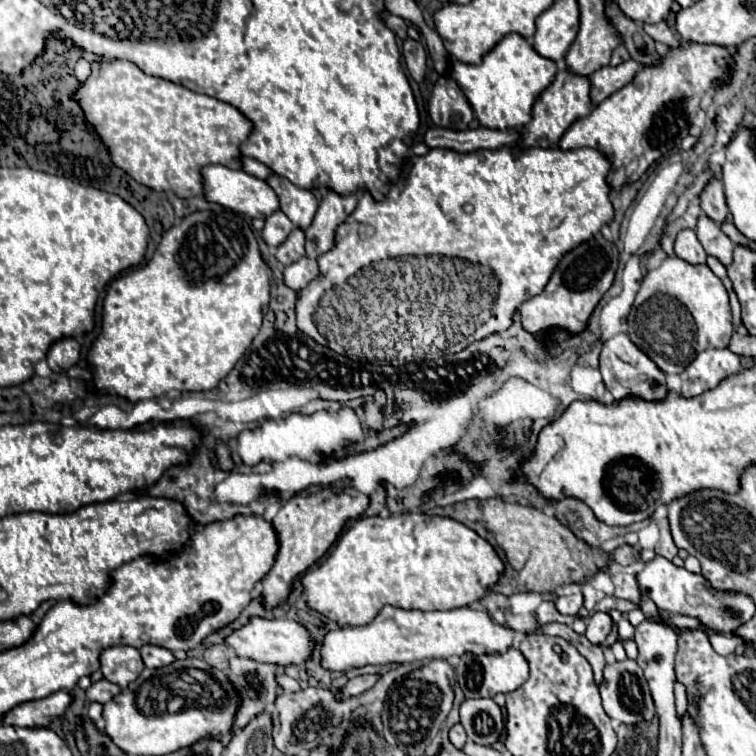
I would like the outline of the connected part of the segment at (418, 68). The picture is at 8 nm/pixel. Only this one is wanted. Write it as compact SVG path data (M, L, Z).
M407 38L407 40L403 40L403 58L405 58L407 70L413 76L413 80L421 82L425 76L425 68L427 68L425 48L417 40Z

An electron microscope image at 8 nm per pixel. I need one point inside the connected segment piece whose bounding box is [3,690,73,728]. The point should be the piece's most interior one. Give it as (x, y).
(37, 712)

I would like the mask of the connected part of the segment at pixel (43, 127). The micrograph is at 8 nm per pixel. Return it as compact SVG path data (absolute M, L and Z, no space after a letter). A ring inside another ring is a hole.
M33 118L31 120L31 130L27 134L27 142L31 142L31 144L55 142L57 138L59 138L59 132L45 118Z

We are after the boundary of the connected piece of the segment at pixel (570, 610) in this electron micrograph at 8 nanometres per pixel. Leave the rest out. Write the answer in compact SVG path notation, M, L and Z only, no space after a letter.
M575 592L575 594L563 594L563 596L559 596L557 600L555 600L555 606L557 606L557 610L561 612L561 614L577 614L579 612L579 608L583 608L583 602L585 602L585 598L583 598L583 594L581 592Z

